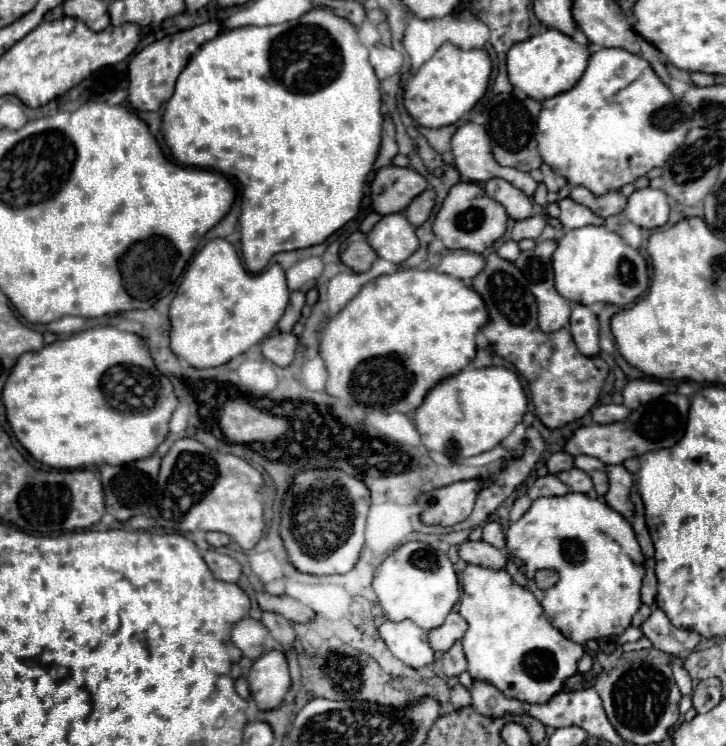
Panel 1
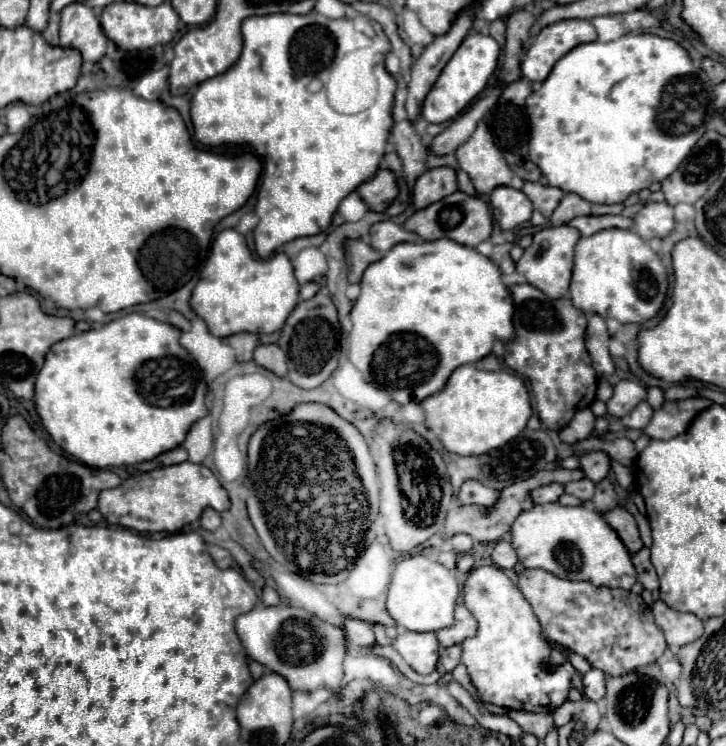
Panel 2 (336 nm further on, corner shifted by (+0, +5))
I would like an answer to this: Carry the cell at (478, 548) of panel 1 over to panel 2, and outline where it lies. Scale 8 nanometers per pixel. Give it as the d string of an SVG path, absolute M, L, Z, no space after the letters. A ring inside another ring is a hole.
M524 569L518 575L518 589L532 605L548 641L582 655L594 669L610 677L650 665L666 651L664 633L654 623L650 607L632 591L568 581L544 569Z

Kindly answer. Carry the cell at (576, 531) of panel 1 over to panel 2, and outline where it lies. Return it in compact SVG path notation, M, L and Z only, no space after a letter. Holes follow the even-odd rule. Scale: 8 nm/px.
M558 503L534 505L512 525L512 547L524 567L544 569L570 581L590 581L594 585L630 589L636 583L636 569L630 553L616 531L600 513L584 507L562 507Z

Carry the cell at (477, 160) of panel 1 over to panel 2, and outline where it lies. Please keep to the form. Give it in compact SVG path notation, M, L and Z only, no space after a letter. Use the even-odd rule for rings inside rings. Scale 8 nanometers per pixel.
M480 121L472 137L456 149L456 159L460 169L470 175L478 195L488 195L500 185L522 187L522 179L512 173L500 155L486 121Z

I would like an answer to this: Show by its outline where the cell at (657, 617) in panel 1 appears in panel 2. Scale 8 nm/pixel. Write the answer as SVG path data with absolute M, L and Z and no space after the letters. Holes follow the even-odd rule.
M660 599L652 605L652 613L656 625L662 627L670 649L680 649L682 645L696 641L704 633L704 623L696 615L674 611Z

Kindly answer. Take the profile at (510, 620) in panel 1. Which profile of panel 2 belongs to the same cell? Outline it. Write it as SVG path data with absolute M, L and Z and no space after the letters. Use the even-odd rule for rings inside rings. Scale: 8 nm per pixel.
M498 567L472 569L464 585L464 603L478 619L478 633L462 643L462 663L482 701L534 713L558 709L572 687L576 669L540 631L540 623L514 581Z

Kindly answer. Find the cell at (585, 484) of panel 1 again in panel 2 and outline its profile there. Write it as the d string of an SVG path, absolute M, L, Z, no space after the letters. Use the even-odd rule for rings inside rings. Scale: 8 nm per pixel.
M582 479L582 481L572 481L564 485L564 493L570 493L574 497L578 497L580 501L590 501L594 495L594 483L590 479Z

